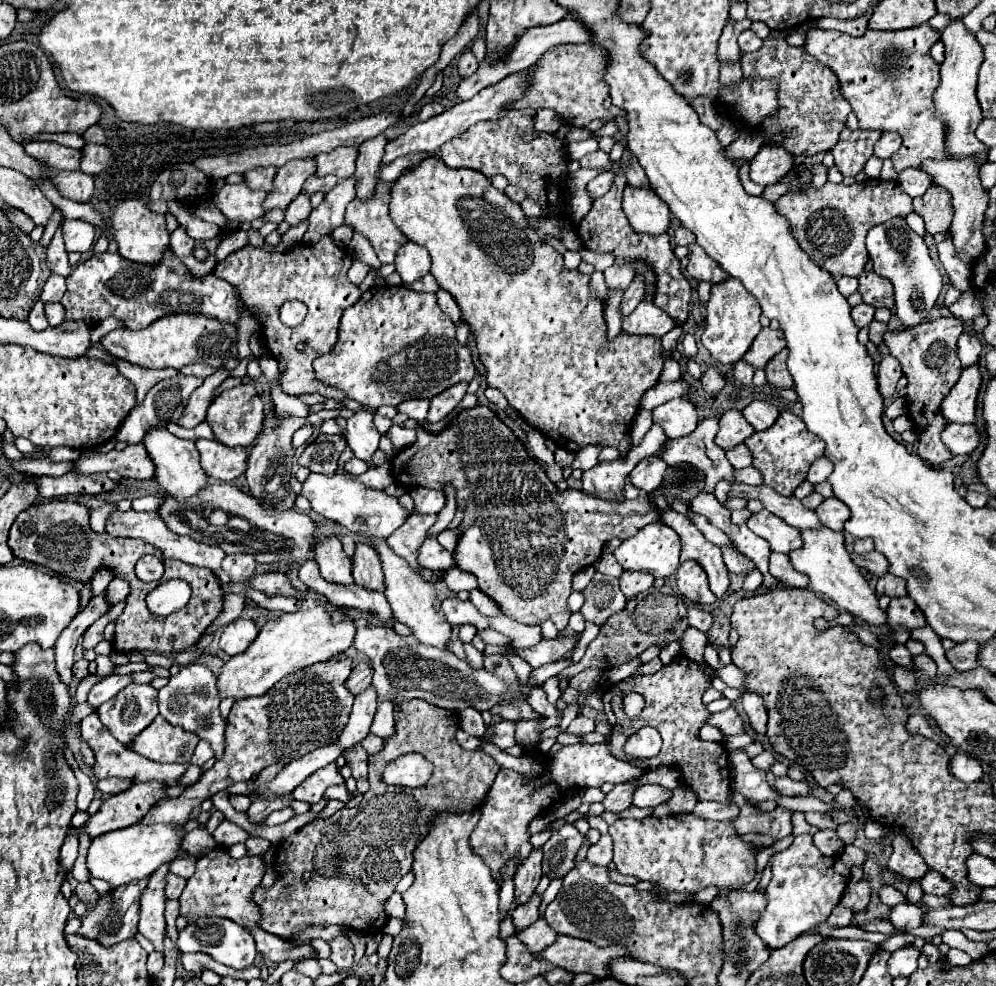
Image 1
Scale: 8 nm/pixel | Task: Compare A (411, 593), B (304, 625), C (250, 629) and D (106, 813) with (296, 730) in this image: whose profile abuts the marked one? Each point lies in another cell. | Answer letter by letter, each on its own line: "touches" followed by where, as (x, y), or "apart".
A: apart
B: touches (288, 674)
C: apart
D: touches (152, 808)

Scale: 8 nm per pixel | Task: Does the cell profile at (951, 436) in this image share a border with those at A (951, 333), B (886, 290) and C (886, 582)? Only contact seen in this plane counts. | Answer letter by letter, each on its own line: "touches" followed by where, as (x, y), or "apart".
A: touches (944, 443)
B: apart
C: apart

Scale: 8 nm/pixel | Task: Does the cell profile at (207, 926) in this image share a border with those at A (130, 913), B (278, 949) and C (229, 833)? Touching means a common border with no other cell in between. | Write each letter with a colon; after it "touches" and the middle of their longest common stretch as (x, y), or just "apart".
A: apart
B: touches (253, 939)
C: apart

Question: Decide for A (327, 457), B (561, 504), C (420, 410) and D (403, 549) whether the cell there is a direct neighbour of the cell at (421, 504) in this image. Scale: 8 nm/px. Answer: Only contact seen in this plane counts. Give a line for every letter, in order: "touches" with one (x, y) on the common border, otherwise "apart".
A: apart
B: touches (426, 487)
C: apart
D: touches (426, 514)

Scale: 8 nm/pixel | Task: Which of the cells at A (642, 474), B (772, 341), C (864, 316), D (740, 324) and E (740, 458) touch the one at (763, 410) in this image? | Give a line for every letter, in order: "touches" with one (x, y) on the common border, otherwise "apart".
A: apart
B: apart
C: apart
D: apart
E: apart

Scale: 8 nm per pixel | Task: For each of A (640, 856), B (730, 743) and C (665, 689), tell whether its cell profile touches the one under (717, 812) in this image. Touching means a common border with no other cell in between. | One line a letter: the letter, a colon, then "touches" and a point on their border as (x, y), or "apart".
A: touches (710, 819)
B: apart
C: touches (715, 800)

